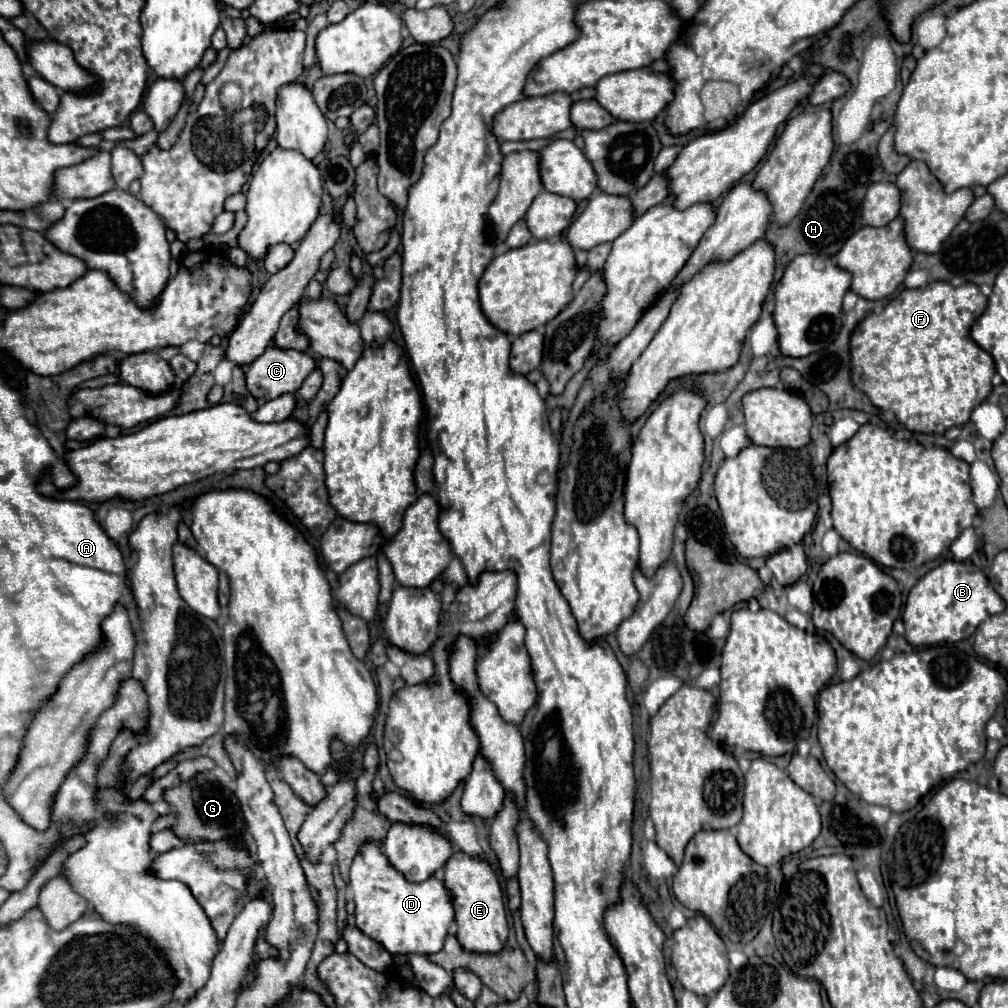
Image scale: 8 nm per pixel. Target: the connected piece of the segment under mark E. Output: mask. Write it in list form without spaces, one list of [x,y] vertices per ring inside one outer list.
[[[455,852],[443,868],[443,880],[445,886],[453,892],[455,922],[459,926],[457,930],[459,944],[465,950],[473,952],[499,952],[507,942],[509,924],[495,868],[483,858],[473,858],[465,852]]]

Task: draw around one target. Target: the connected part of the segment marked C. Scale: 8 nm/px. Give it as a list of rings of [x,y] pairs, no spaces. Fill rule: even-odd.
[[[269,346],[247,370],[247,388],[257,400],[273,400],[281,394],[295,394],[303,380],[317,368],[317,362],[313,356],[307,352],[299,352],[293,348],[279,348],[279,346]]]

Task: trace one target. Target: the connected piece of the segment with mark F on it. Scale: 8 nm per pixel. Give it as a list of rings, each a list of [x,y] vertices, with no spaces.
[[[933,282],[933,284],[929,284],[927,288],[917,288],[917,290],[905,288],[905,290],[901,290],[899,296],[893,298],[893,300],[883,308],[883,312],[867,316],[867,318],[865,318],[863,322],[859,322],[857,328],[853,330],[851,340],[849,340],[849,352],[851,352],[851,364],[853,364],[853,368],[851,368],[851,380],[853,380],[853,384],[855,384],[861,392],[865,392],[865,394],[869,396],[869,400],[871,400],[877,408],[881,408],[881,410],[891,410],[891,412],[897,416],[897,420],[899,420],[905,428],[909,428],[911,432],[945,434],[945,430],[949,430],[951,426],[963,426],[963,424],[969,420],[973,408],[979,406],[979,404],[989,396],[989,392],[991,392],[991,388],[993,388],[993,386],[991,386],[991,378],[993,378],[993,374],[995,374],[995,362],[993,362],[993,358],[991,358],[983,348],[979,348],[979,346],[971,340],[971,334],[969,334],[973,322],[985,312],[985,308],[987,308],[987,298],[981,294],[981,290],[979,290],[977,284],[951,286],[949,282]]]

